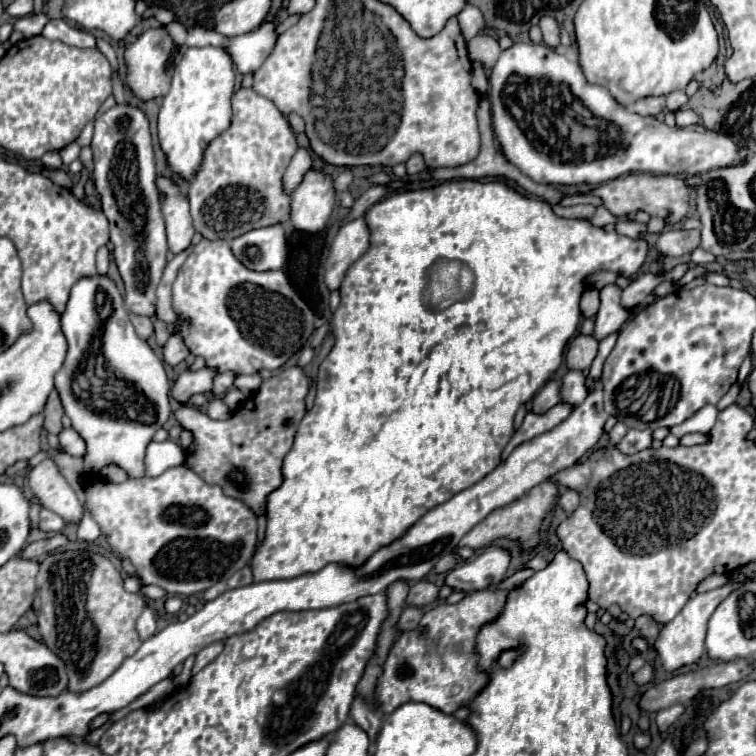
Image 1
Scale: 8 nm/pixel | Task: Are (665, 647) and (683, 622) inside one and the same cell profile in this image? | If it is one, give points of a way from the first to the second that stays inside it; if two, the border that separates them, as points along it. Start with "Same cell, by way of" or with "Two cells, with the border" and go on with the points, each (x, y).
Same cell, by way of (672, 633)

